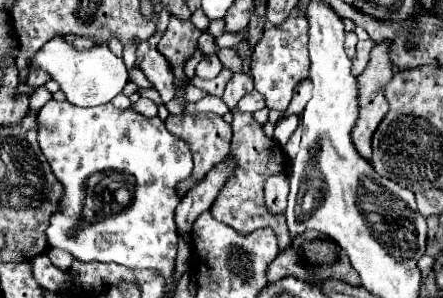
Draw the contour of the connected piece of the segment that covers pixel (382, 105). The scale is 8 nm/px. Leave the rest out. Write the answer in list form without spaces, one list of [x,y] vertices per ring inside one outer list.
[[[380,41],[372,47],[372,53],[370,53],[370,63],[368,67],[358,75],[358,85],[360,85],[360,117],[354,125],[354,131],[352,131],[352,139],[360,151],[360,155],[364,159],[370,161],[370,135],[376,131],[378,123],[384,119],[386,111],[388,111],[388,99],[384,97],[384,87],[386,83],[394,77],[394,63],[390,59],[390,41]]]

